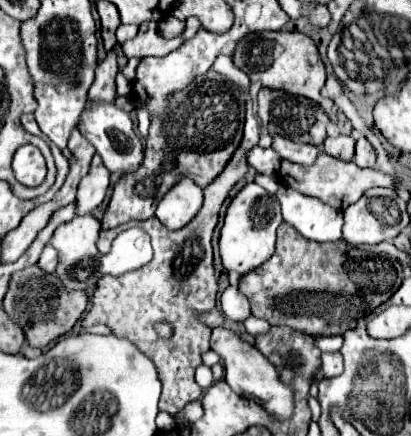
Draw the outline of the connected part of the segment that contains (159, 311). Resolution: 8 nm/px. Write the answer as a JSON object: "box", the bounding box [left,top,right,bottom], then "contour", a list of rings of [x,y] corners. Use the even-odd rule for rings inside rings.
{"box":[82,98,258,414],"contour":[[[248,98],[248,112],[246,112],[246,124],[244,124],[244,138],[232,158],[228,160],[226,168],[220,172],[220,176],[210,182],[204,188],[204,204],[200,212],[180,230],[170,232],[158,218],[150,218],[144,222],[128,222],[124,226],[112,228],[110,234],[100,234],[98,250],[106,254],[110,250],[112,240],[130,226],[144,228],[154,242],[154,258],[140,270],[122,274],[122,276],[102,276],[98,280],[94,298],[92,298],[92,310],[84,316],[82,326],[92,324],[106,324],[112,328],[112,332],[118,338],[130,340],[140,352],[144,352],[156,366],[158,378],[162,382],[162,396],[160,396],[160,410],[168,414],[178,414],[186,404],[200,400],[202,388],[194,380],[194,370],[202,364],[200,354],[210,348],[210,328],[202,324],[196,318],[196,312],[212,310],[216,306],[216,292],[218,282],[214,276],[212,266],[212,232],[218,224],[218,212],[222,202],[226,200],[230,188],[244,178],[248,170],[248,162],[244,160],[244,152],[248,148],[258,144],[258,120],[252,112],[252,98]],[[156,322],[170,322],[174,328],[174,336],[170,340],[162,340],[154,324]]]}

